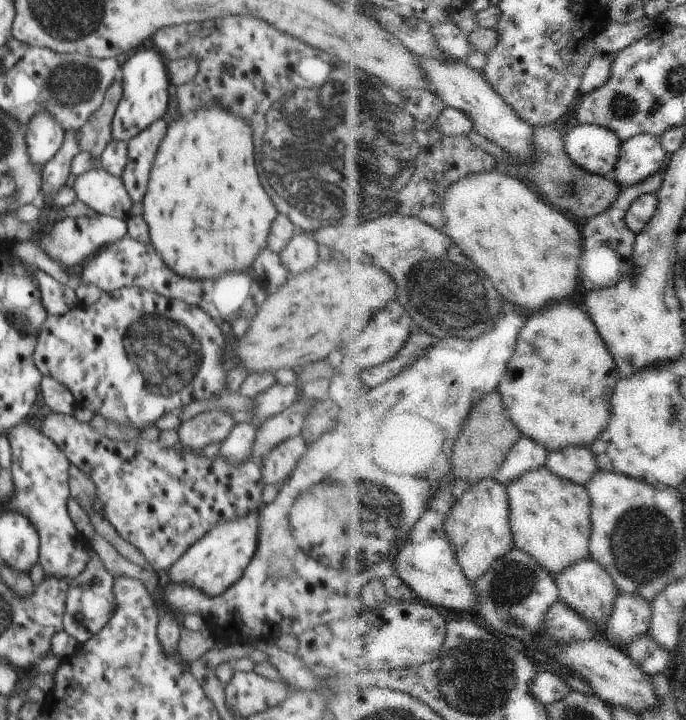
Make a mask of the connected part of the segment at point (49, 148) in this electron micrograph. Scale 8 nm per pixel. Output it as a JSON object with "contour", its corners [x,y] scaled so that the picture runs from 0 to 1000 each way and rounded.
{"contour":[[[58,153],[41,169],[35,186],[38,192],[38,217],[50,231],[67,229],[90,204],[95,183],[76,158]]]}

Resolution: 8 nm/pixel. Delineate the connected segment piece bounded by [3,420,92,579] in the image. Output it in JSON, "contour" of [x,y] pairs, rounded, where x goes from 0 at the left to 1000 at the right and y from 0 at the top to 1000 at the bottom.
{"contour":[[[39,583],[20,592],[10,607],[17,621],[15,658],[20,669],[20,688],[4,707],[26,708],[52,733],[57,746],[55,778],[64,799],[112,803],[131,778],[134,756],[130,746],[108,731],[99,714],[102,643],[93,628],[73,608],[47,594]]]}

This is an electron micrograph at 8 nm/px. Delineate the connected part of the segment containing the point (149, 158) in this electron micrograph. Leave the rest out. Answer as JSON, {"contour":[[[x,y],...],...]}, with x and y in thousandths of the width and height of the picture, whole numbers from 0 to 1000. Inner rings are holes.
{"contour":[[[236,165],[222,169],[216,178],[184,197],[187,225],[176,250],[184,261],[184,269],[192,275],[194,282],[208,281],[219,247],[219,233],[224,228],[230,203],[242,189],[242,178],[245,175]]]}

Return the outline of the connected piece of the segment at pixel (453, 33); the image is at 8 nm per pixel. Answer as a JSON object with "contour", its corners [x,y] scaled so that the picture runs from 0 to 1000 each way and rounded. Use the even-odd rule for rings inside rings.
{"contour":[[[660,29],[633,38],[633,47],[638,50],[640,67],[644,67],[650,75],[662,78],[662,82],[682,86],[687,75],[691,75],[685,47]]]}

